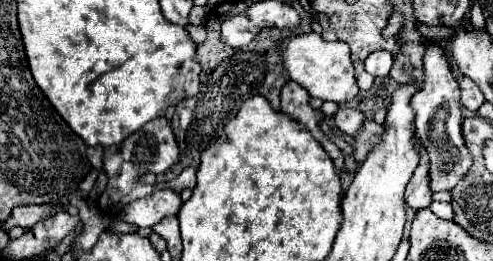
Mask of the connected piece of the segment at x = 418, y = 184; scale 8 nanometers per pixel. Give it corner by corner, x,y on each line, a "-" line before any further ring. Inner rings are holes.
421,146
421,160
419,166
415,170
415,174
411,176
411,182
405,190
405,204
411,210
423,210
429,208
431,204
431,188
429,188
429,158
425,148

